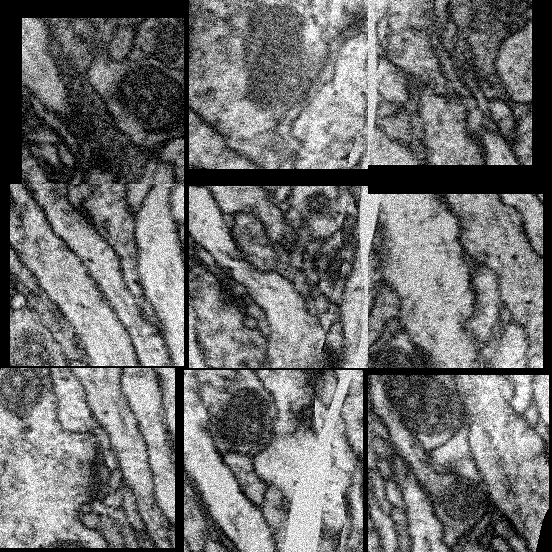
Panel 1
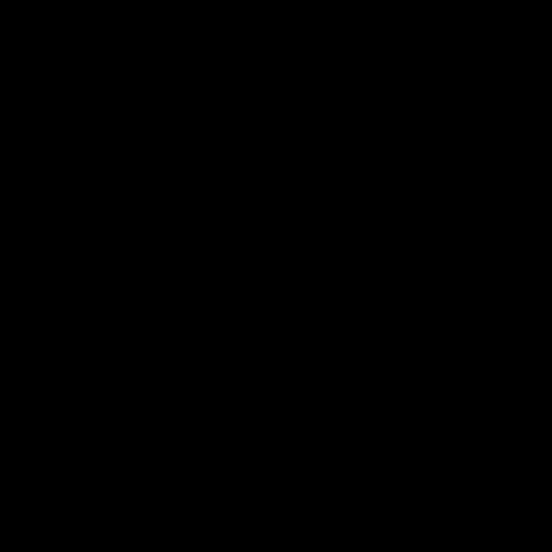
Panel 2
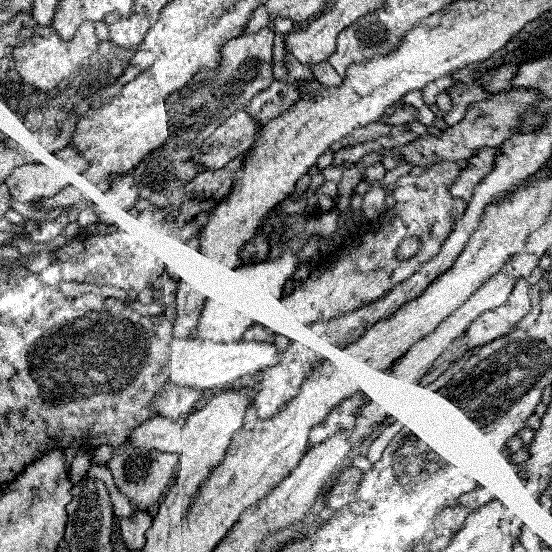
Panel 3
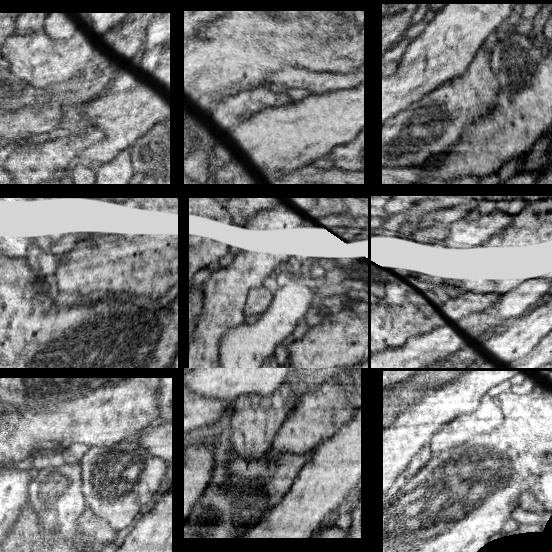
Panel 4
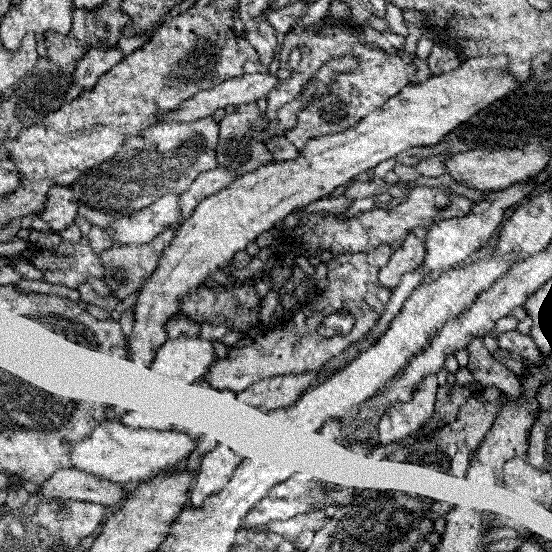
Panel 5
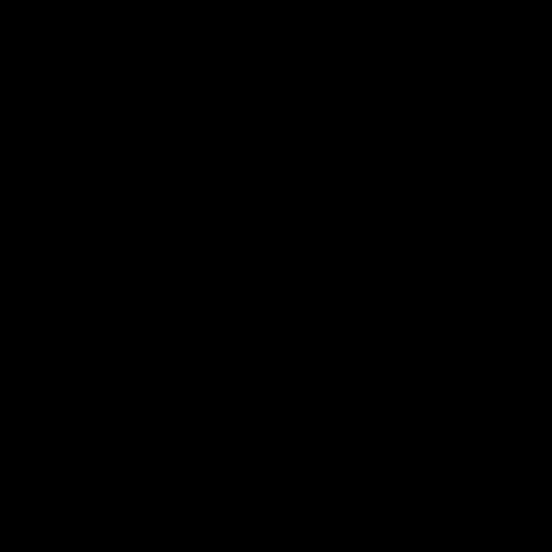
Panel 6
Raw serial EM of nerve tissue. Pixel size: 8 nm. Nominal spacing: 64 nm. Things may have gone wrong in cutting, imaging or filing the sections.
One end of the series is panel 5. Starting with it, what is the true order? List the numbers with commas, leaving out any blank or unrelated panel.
5, 3, 4, 1

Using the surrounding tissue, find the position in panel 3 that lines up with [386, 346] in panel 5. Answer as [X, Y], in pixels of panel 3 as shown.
[467, 259]

